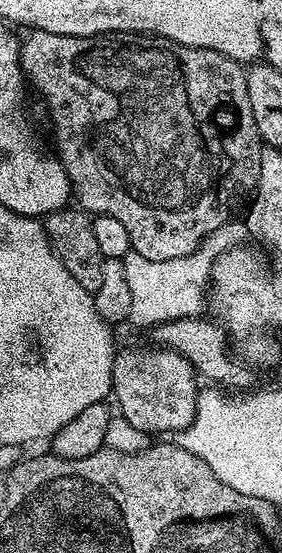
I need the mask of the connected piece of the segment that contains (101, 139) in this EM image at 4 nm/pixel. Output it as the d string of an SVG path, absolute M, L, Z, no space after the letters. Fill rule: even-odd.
M31 31L28 39L22 40L19 49L19 64L23 67L26 82L39 90L41 98L47 102L51 114L51 131L55 134L54 154L63 163L65 173L71 182L74 202L92 216L113 217L129 229L131 249L149 257L149 261L173 261L185 257L201 246L218 227L227 223L231 215L231 198L235 191L254 188L261 173L261 153L265 146L259 137L257 121L253 121L253 108L249 106L249 85L247 72L235 60L217 53L213 49L201 49L169 41L160 35L141 35L134 31L111 31L108 35L62 35Z

